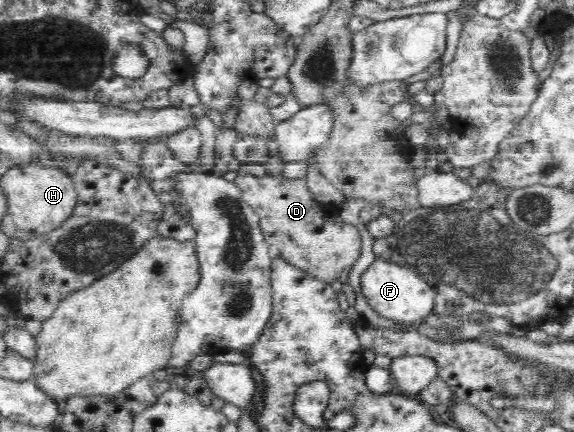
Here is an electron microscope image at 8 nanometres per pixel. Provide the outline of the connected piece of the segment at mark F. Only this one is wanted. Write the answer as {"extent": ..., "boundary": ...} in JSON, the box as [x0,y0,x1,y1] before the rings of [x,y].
{"extent":[361,260,436,327],"boundary":[[[375,260],[361,275],[361,291],[368,305],[384,319],[394,321],[400,327],[425,326],[426,317],[434,314],[436,294],[424,278],[408,266],[395,264],[390,261]]]}

